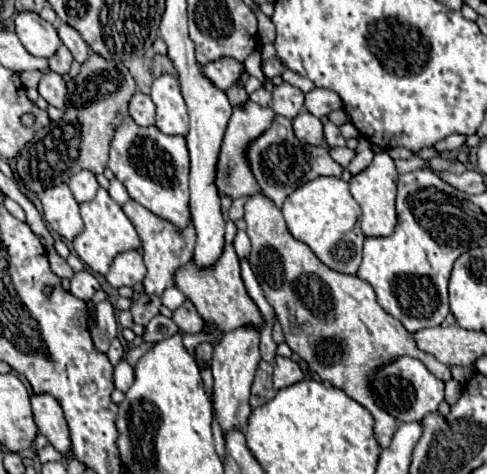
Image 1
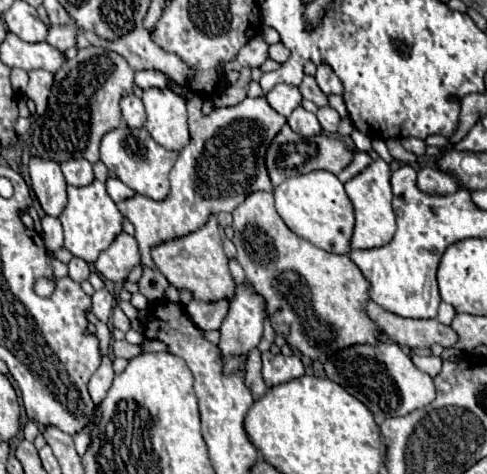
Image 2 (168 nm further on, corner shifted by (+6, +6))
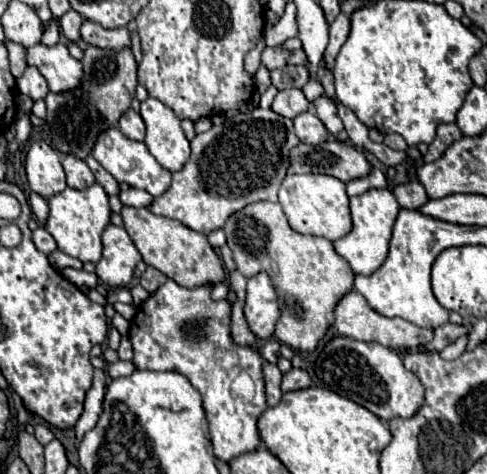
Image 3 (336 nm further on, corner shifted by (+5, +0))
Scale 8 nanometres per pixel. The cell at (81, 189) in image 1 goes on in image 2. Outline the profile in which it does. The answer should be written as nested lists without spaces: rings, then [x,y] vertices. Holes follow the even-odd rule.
[[[80,158],[80,160],[66,160],[60,166],[62,166],[64,178],[66,178],[66,182],[70,186],[88,186],[94,180],[92,164],[88,160],[84,160],[84,158]]]

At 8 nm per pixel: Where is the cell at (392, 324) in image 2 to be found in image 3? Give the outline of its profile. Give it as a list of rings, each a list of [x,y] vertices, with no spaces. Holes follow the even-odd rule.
[[[351,290],[347,296],[343,296],[343,300],[337,304],[335,308],[335,326],[333,326],[339,334],[345,334],[353,340],[361,340],[361,342],[377,342],[381,346],[387,346],[391,350],[397,350],[397,352],[405,352],[409,348],[417,348],[417,346],[423,346],[427,342],[433,340],[433,330],[431,328],[419,328],[411,322],[405,322],[405,320],[399,320],[399,318],[387,318],[379,312],[375,312],[367,300]]]

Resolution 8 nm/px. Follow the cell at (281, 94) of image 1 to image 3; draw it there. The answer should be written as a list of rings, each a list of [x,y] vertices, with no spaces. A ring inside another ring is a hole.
[[[297,88],[291,90],[281,90],[275,100],[273,100],[273,112],[285,116],[285,118],[295,118],[301,112],[309,110],[309,102],[305,98],[305,94]]]

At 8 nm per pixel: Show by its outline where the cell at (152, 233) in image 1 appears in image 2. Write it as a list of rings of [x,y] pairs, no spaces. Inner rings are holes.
[[[194,94],[186,102],[190,142],[182,148],[172,172],[170,194],[158,202],[136,194],[118,202],[118,210],[134,224],[136,242],[142,254],[142,264],[152,268],[150,250],[156,244],[168,242],[178,236],[186,236],[202,228],[212,214],[232,212],[256,190],[272,192],[270,176],[266,170],[266,146],[274,140],[274,134],[286,124],[286,118],[278,114],[266,98],[246,98],[232,108],[214,108],[212,114],[200,114],[200,98]]]

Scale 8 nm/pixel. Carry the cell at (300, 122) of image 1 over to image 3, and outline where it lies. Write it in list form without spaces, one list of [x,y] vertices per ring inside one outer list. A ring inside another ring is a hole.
[[[311,110],[299,114],[293,122],[295,122],[295,134],[297,134],[297,138],[299,138],[301,142],[305,142],[305,144],[319,144],[319,142],[323,142],[323,140],[327,138],[327,134],[329,134],[329,132],[325,130],[323,122],[321,122]]]

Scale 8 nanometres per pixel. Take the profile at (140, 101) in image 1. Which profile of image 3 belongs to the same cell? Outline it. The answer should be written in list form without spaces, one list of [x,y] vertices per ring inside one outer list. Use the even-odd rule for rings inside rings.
[[[129,108],[121,120],[119,120],[119,128],[121,132],[131,138],[131,140],[143,140],[145,138],[145,122],[141,118],[139,112],[135,112],[133,108]]]

